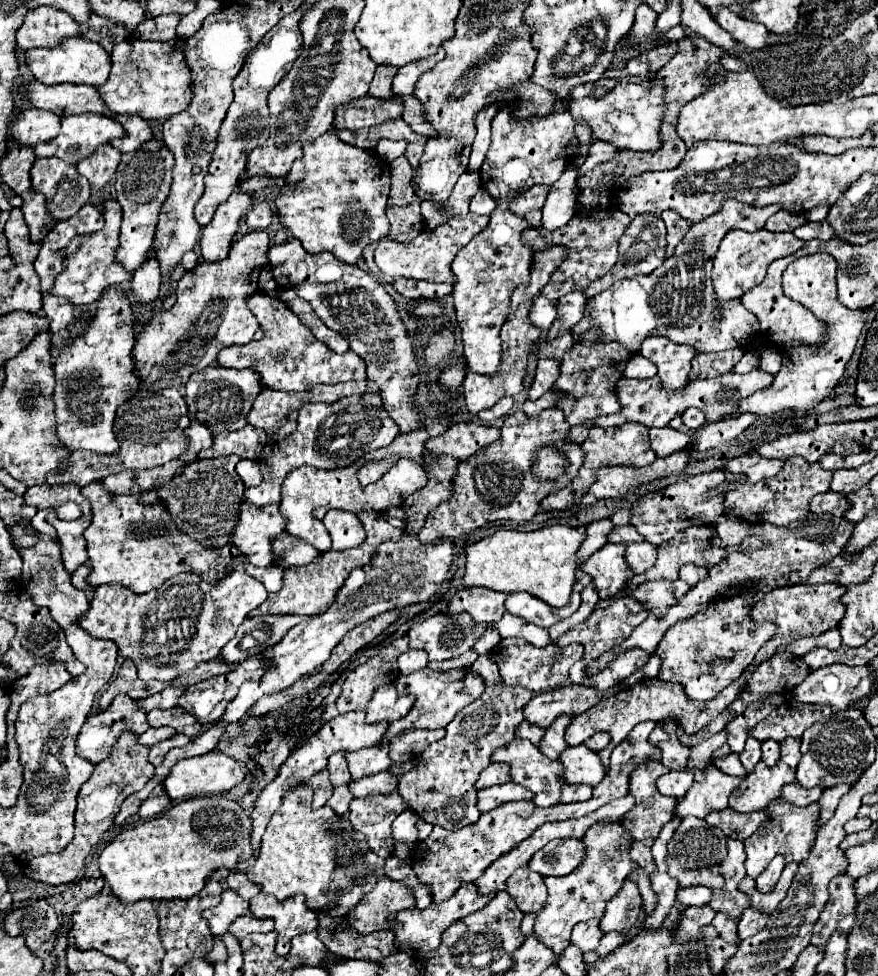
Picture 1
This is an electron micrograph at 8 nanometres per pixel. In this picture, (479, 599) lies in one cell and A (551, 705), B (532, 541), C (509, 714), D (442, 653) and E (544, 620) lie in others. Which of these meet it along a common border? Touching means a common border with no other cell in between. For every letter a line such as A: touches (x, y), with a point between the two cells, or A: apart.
A: apart
B: touches (486, 588)
C: apart
D: touches (470, 616)
E: touches (503, 603)

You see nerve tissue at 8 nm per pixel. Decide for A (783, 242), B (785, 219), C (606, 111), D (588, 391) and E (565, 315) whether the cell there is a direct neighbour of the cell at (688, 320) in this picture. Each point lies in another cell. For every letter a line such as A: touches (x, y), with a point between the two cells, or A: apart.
A: touches (716, 253)
B: touches (774, 214)
C: apart
D: touches (618, 344)
E: touches (585, 306)

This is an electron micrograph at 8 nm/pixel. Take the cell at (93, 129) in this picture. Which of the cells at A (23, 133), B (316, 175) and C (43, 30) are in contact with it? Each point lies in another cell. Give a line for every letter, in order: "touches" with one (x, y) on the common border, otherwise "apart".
A: touches (51, 138)
B: apart
C: apart

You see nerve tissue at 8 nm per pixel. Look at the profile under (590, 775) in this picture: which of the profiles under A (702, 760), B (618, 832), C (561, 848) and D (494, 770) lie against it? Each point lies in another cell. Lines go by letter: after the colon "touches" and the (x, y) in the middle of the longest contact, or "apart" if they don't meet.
A: apart
B: apart
C: apart
D: apart

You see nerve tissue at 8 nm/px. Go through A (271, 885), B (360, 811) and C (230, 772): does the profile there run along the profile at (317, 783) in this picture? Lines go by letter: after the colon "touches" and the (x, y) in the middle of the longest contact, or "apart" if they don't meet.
A: touches (311, 797)
B: apart
C: apart

